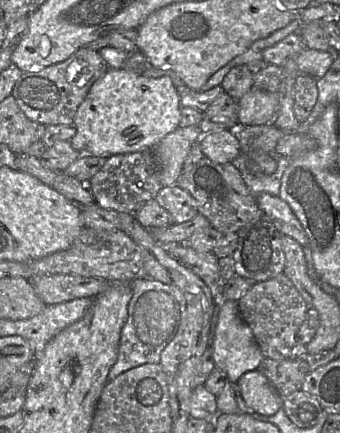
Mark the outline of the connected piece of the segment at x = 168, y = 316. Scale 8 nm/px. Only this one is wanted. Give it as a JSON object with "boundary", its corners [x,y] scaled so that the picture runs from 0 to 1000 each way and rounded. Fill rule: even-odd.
{"boundary":[[[426,640],[388,647],[385,663],[391,679],[376,702],[376,732],[356,762],[347,824],[321,857],[321,878],[421,841],[468,841],[474,813],[515,778],[538,737],[541,691],[532,681],[518,679],[497,658]]]}

